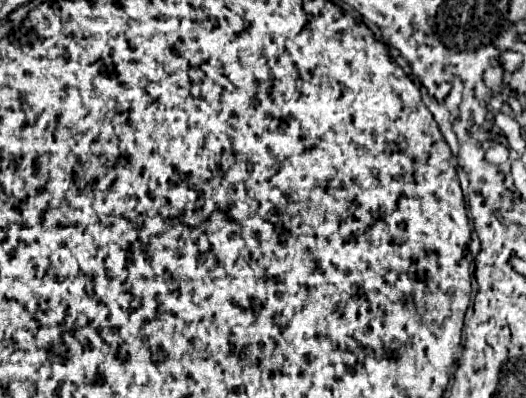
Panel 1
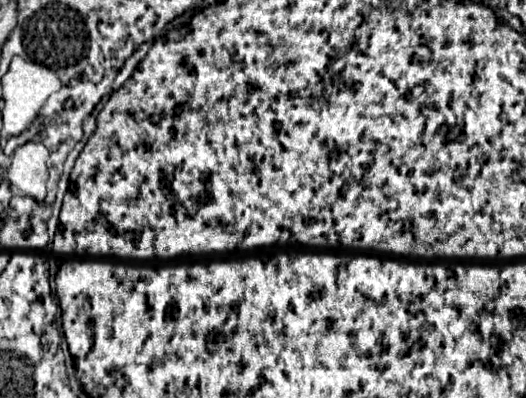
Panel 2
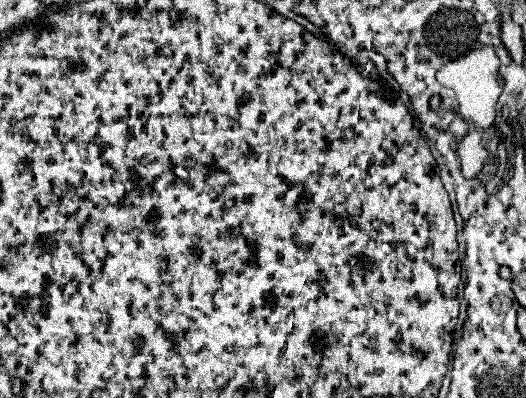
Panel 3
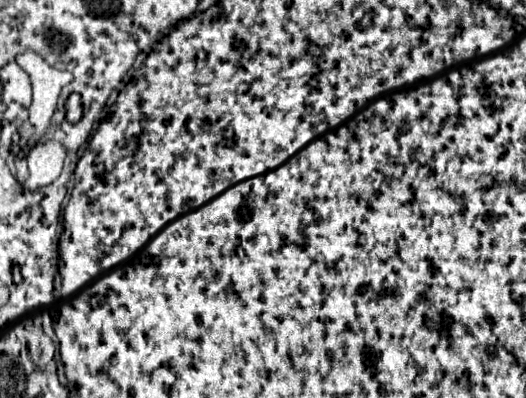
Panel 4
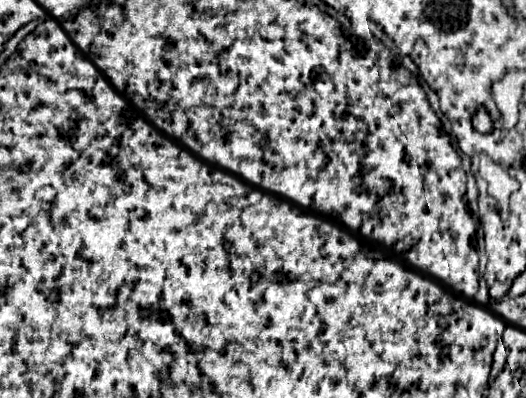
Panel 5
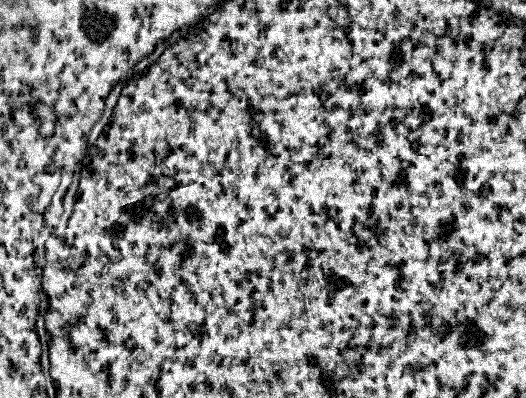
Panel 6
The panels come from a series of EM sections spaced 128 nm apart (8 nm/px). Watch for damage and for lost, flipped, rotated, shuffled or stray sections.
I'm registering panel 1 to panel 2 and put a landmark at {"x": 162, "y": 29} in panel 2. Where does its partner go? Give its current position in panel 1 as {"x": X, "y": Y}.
{"x": 362, "y": 15}

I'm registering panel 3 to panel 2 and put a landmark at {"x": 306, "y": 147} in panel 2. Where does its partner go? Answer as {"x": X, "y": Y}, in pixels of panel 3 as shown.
{"x": 196, "y": 155}

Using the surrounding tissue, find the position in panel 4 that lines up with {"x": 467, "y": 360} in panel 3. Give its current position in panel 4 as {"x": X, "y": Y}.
{"x": 39, "y": 342}

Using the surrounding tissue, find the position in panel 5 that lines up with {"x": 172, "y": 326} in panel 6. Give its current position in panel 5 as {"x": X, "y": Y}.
{"x": 370, "y": 316}

